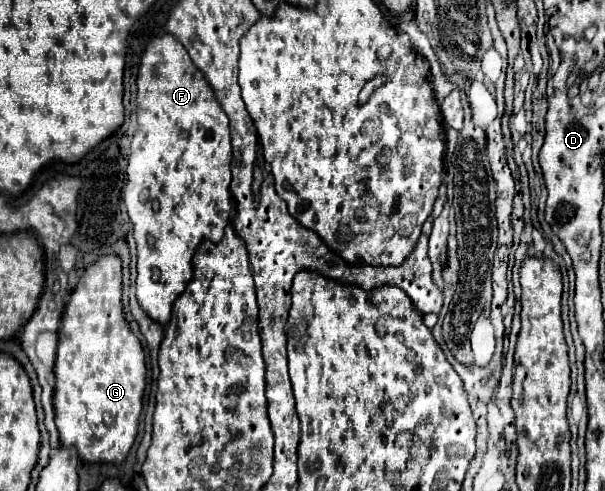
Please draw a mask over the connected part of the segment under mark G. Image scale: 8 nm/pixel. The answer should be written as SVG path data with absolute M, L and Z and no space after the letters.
M106 255L90 265L80 277L64 309L58 333L58 357L54 365L56 391L56 427L64 447L76 447L86 463L122 463L126 461L140 425L142 397L146 389L146 361L138 337L130 331L122 309L122 261L118 255Z

